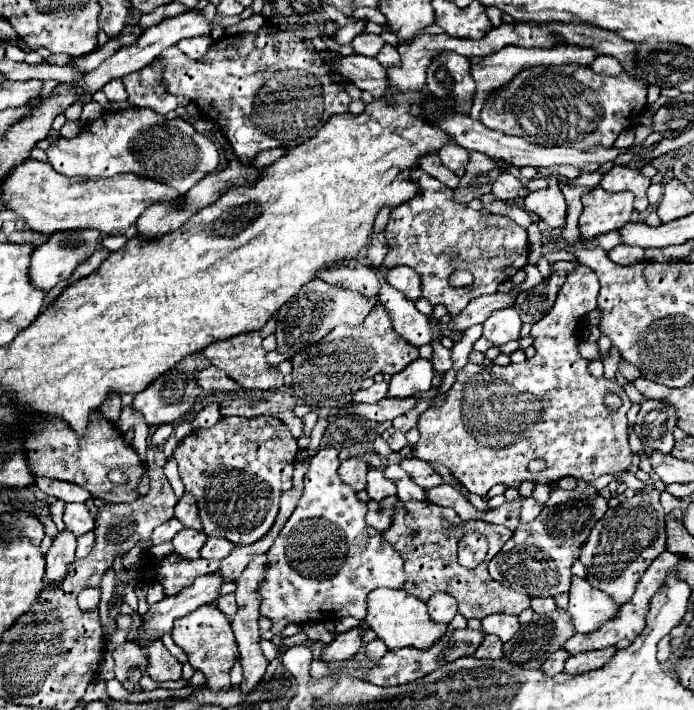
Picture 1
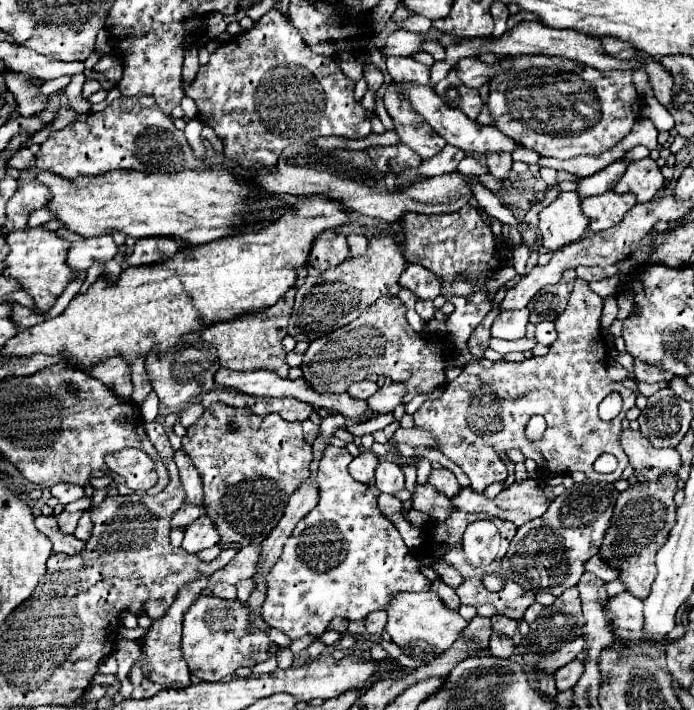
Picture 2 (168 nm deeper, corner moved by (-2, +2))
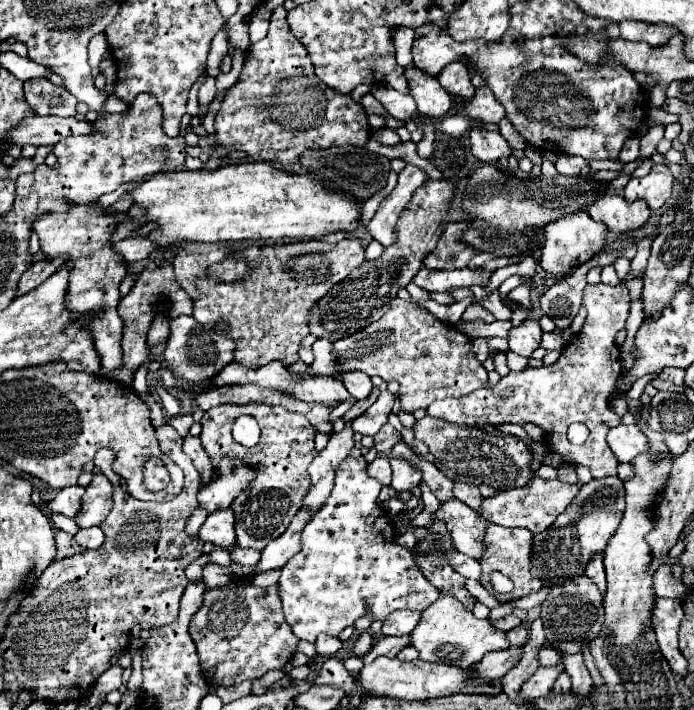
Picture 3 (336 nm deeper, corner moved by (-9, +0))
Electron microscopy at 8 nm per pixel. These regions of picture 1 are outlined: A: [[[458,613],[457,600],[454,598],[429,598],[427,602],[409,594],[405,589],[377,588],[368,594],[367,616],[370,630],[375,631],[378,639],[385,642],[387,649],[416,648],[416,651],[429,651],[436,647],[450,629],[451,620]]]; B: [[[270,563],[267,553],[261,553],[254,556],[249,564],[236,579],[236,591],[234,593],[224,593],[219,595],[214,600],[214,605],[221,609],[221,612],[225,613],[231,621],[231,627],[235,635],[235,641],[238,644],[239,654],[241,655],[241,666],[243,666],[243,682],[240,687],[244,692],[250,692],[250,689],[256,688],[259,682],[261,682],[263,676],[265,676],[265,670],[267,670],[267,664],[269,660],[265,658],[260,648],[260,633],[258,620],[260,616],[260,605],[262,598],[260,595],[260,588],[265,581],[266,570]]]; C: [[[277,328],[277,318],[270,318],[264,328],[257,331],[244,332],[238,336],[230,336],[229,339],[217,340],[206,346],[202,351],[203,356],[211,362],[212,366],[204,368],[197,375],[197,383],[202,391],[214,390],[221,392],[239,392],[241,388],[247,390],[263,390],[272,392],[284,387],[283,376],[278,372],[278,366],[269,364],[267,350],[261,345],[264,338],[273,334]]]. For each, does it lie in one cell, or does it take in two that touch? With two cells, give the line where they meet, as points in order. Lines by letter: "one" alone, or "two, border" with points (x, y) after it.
A: two, border (426, 603), (428, 615), (434, 621), (449, 624)
B: two, border (234, 592), (236, 612), (230, 619)
C: two, border (212, 365), (222, 369), (242, 387)

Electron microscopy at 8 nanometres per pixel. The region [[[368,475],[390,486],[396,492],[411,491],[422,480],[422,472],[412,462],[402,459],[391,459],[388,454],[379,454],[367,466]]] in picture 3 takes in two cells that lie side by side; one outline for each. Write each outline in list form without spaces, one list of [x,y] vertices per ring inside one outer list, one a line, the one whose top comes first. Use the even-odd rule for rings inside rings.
[[[379,454],[374,461],[367,466],[368,475],[382,483],[383,486],[389,486],[392,480],[392,467],[388,454]]]
[[[391,459],[392,480],[389,485],[396,492],[411,491],[422,480],[422,472],[412,462],[402,459]]]

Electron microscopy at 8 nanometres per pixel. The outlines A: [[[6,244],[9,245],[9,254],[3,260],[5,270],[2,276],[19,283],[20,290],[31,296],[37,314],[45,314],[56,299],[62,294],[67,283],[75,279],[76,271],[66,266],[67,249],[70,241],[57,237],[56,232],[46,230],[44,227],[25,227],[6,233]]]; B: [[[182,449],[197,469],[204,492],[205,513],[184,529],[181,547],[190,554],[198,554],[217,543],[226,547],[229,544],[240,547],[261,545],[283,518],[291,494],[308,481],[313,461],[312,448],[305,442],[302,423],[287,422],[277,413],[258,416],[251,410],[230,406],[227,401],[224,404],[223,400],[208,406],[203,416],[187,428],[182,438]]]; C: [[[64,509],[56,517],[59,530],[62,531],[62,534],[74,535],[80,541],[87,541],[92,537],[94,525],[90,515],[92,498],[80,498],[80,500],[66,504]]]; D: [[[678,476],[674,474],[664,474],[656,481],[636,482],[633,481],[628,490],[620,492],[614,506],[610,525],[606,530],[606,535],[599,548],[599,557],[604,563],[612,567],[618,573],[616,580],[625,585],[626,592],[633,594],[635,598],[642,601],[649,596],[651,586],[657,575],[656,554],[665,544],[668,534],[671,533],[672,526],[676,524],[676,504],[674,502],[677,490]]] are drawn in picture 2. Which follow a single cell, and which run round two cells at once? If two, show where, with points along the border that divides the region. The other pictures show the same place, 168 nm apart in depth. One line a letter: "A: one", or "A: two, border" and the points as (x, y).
A: one
B: two, border (205, 512), (218, 533), (218, 542)
C: two, border (89, 509), (85, 509), (78, 517), (74, 534)
D: one

